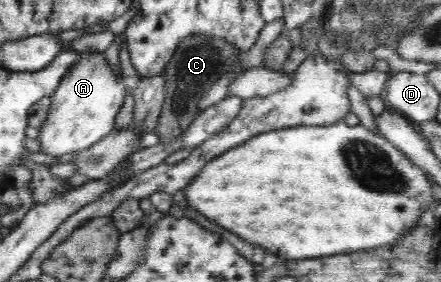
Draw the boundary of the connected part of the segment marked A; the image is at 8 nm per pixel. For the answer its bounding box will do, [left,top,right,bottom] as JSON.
[37,52,127,157]

